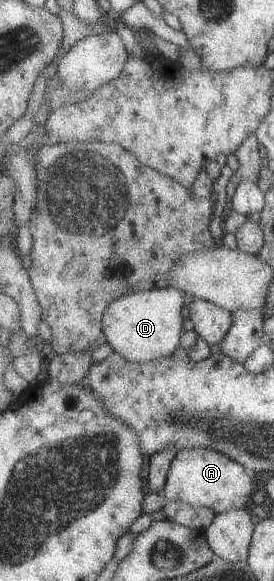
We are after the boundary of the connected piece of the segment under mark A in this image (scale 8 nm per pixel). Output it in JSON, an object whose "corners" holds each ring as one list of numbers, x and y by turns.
{"corners":[[196,447,180,451,171,464,164,488,170,501,180,501,212,509,216,514,248,508,254,492,253,471,223,452]]}

